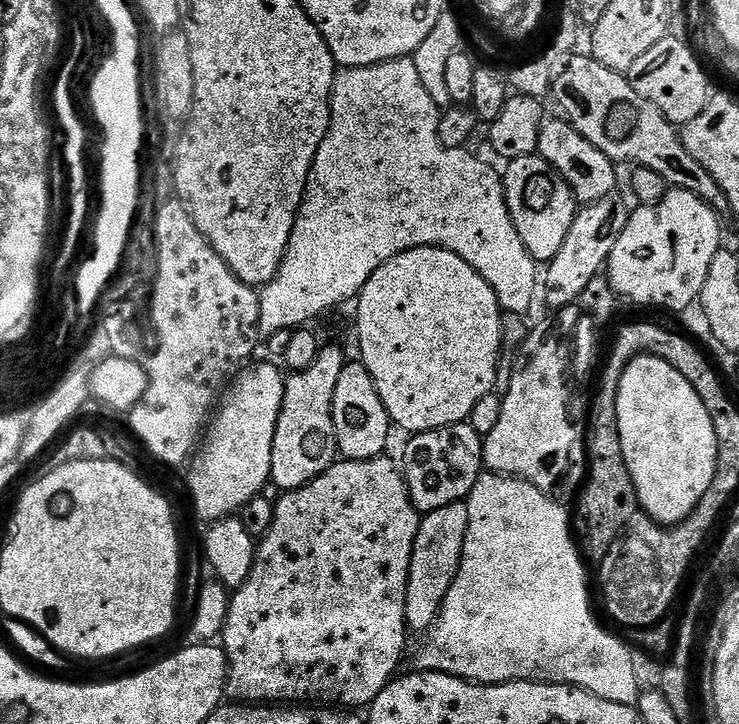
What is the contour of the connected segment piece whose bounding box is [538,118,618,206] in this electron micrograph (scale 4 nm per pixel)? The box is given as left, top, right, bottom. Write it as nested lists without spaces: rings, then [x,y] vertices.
[[[548,118],[540,125],[538,155],[550,162],[550,166],[554,166],[556,173],[568,183],[570,190],[576,195],[577,205],[587,206],[613,195],[617,191],[617,165],[610,158],[606,158],[606,154],[602,154],[598,146],[586,142],[586,138],[582,138],[582,134],[578,134],[578,130],[574,130],[574,126],[567,119],[559,119]]]

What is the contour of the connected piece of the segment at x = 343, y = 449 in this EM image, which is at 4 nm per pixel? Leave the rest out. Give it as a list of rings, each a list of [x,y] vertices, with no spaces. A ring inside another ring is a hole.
[[[359,362],[345,363],[342,375],[338,378],[338,387],[334,389],[334,430],[336,431],[336,447],[339,455],[346,460],[373,460],[376,456],[385,455],[384,447],[388,444],[388,435],[394,432],[394,425],[378,390],[374,386],[374,378],[370,378],[370,370]]]

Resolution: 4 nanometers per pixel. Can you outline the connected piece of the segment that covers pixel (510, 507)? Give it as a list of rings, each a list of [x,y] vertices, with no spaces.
[[[485,471],[481,475],[474,490],[468,495],[466,503],[470,514],[470,526],[462,550],[460,569],[442,602],[440,617],[423,637],[425,640],[424,645],[420,648],[419,667],[425,672],[445,672],[463,680],[471,680],[474,684],[510,684],[513,680],[571,684],[573,688],[585,688],[598,698],[606,698],[610,702],[639,705],[642,685],[640,685],[640,676],[636,673],[636,660],[632,657],[633,649],[627,643],[624,645],[618,637],[611,636],[596,621],[596,616],[592,613],[592,604],[588,601],[588,580],[584,577],[583,562],[585,563],[585,561],[582,559],[581,549],[574,539],[574,528],[570,523],[569,509],[563,504],[556,503],[546,494],[542,494],[542,490],[538,490],[530,482],[521,480],[519,476],[498,476],[489,471]]]

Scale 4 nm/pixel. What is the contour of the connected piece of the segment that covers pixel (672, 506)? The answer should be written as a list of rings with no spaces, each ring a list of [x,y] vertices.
[[[655,354],[635,356],[630,362],[630,366],[626,366],[626,370],[622,374],[622,382],[618,386],[617,420],[618,434],[622,438],[622,454],[626,458],[630,478],[634,482],[636,493],[640,499],[640,508],[661,526],[683,524],[686,517],[698,506],[698,502],[702,502],[706,490],[710,490],[710,482],[714,482],[716,477],[716,461],[720,459],[720,447],[718,438],[714,434],[714,422],[710,418],[706,406],[702,406],[702,398],[698,398],[698,390],[694,390],[694,386],[690,386],[690,382],[686,382],[686,378],[682,378],[682,374],[678,374],[678,370],[674,370],[674,366],[670,366],[670,362],[666,362],[663,356]]]

